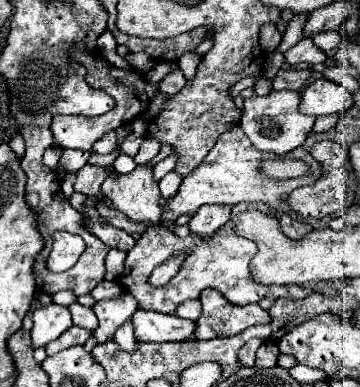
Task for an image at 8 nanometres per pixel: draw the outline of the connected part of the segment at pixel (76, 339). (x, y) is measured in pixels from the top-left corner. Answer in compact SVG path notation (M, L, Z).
M73 325L73 327L69 327L61 337L57 337L57 341L51 341L51 343L45 347L45 351L47 351L47 355L55 355L55 353L59 353L59 351L63 351L63 349L69 349L69 347L73 347L73 345L83 345L89 337L91 337L91 331Z

